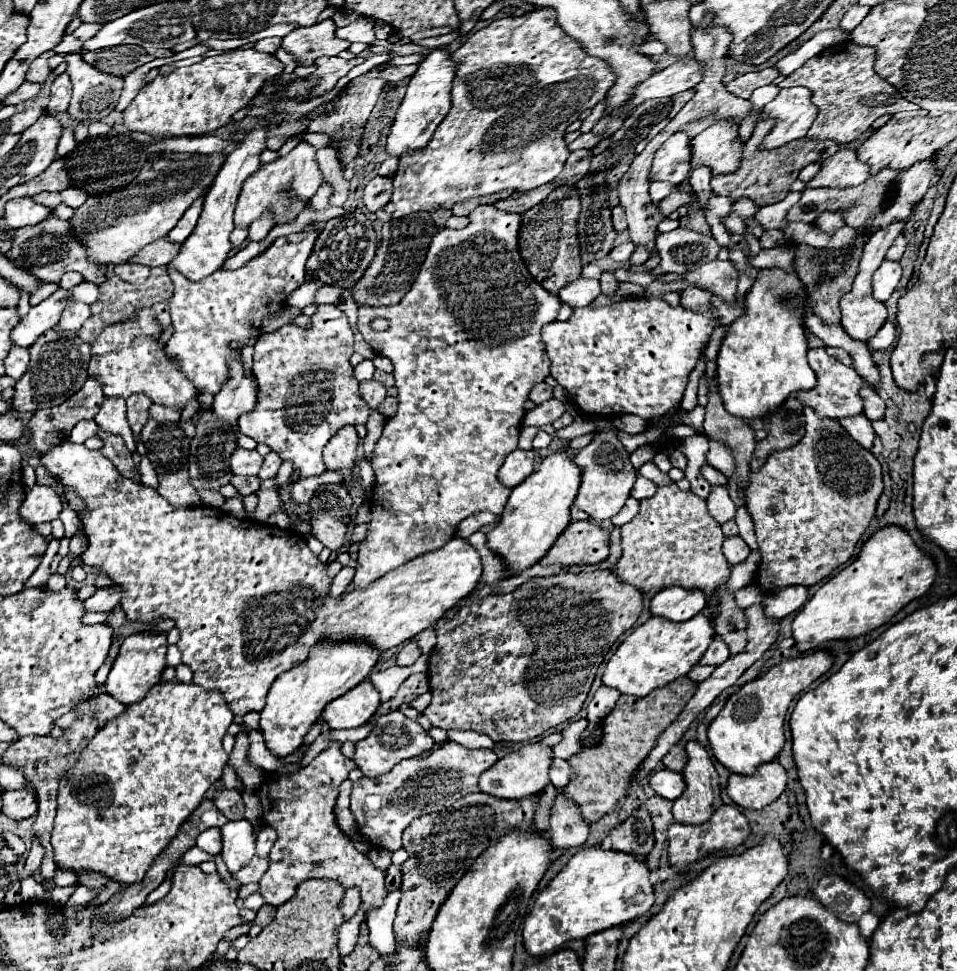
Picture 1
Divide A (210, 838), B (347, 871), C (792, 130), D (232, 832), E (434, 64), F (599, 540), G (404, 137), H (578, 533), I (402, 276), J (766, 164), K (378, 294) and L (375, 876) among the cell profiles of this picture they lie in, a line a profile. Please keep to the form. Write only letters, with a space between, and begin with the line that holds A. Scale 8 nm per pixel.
A
B L
C
D
E G
F H
I K
J

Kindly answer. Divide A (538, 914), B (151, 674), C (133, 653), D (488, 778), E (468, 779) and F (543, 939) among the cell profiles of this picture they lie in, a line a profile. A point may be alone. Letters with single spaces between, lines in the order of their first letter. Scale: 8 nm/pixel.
A F
B C
D
E

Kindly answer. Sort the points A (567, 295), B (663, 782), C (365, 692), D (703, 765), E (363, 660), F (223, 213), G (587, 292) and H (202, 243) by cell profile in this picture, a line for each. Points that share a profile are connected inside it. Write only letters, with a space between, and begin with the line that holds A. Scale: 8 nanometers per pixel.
A G
B
C
D
E
F H

